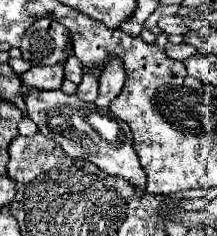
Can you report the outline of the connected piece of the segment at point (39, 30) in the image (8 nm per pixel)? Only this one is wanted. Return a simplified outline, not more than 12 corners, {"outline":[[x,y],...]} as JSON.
{"outline":[[53,16],[39,18],[21,40],[33,66],[67,60],[65,30]]}

